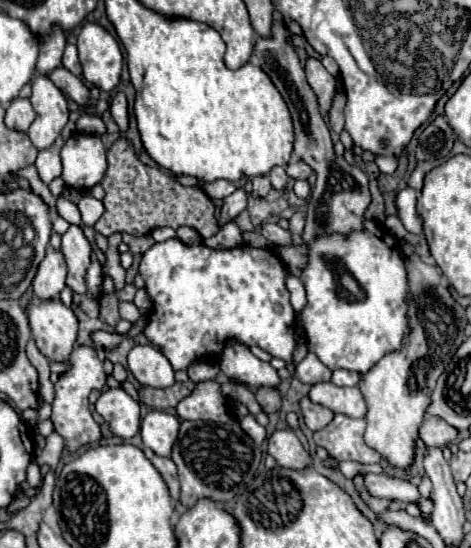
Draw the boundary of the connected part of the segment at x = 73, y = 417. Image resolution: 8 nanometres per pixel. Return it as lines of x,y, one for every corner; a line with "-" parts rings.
74,346
70,354
70,364
72,368
66,374
62,374
54,386
56,396
54,396
50,420
54,422
54,430
64,438
66,450
76,452
80,446
98,444
102,440
102,430
94,422
92,412
88,408
88,396
92,390
102,390
106,386
106,374
102,370
100,358
96,356
96,350
88,346

